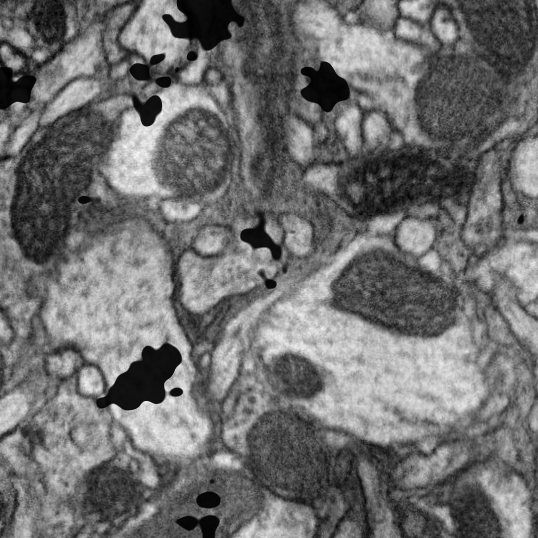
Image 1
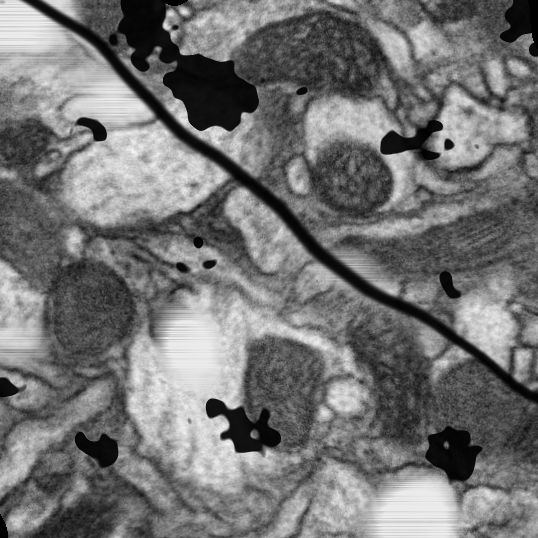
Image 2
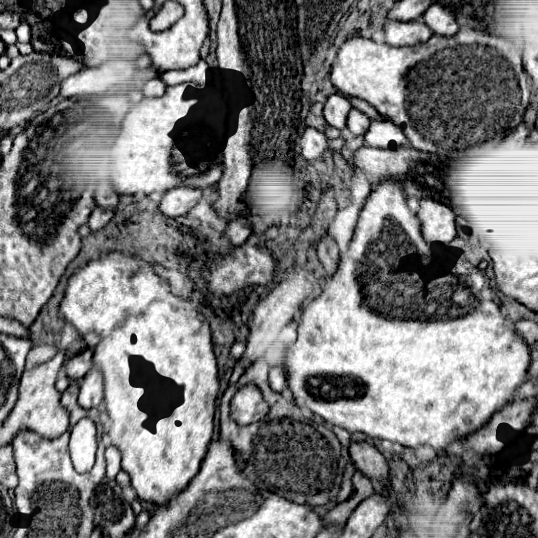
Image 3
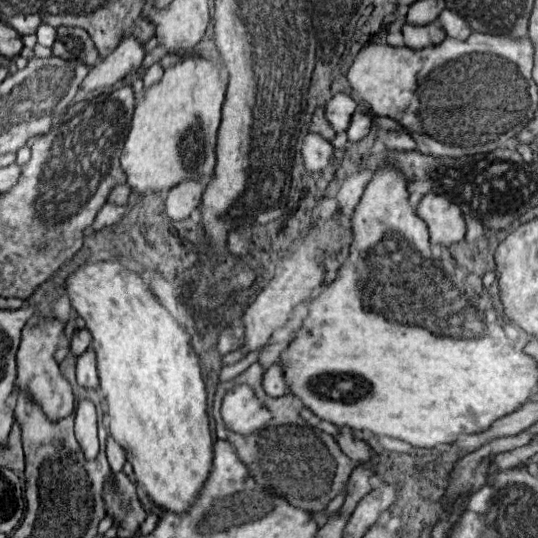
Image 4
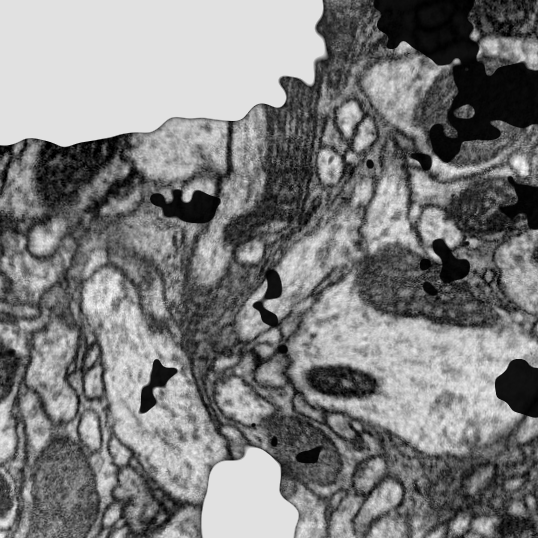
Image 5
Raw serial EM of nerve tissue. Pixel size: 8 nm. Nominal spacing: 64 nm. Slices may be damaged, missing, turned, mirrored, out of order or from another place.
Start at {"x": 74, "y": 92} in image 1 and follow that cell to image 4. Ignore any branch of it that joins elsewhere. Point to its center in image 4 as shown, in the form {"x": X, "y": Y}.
{"x": 128, "y": 55}

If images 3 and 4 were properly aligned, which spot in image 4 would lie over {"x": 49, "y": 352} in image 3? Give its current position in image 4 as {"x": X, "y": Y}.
{"x": 41, "y": 325}

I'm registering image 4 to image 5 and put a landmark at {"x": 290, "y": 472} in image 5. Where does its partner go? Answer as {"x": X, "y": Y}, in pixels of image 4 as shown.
{"x": 282, "y": 490}

